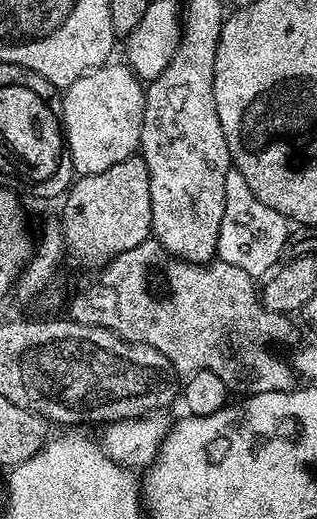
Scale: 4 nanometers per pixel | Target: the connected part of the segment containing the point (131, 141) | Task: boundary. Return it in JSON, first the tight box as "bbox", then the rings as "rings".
{"bbox":[62,63,146,177],"rings":[[[107,63],[85,73],[62,93],[62,127],[75,174],[87,177],[135,156],[140,145],[146,91],[125,63]]]}

